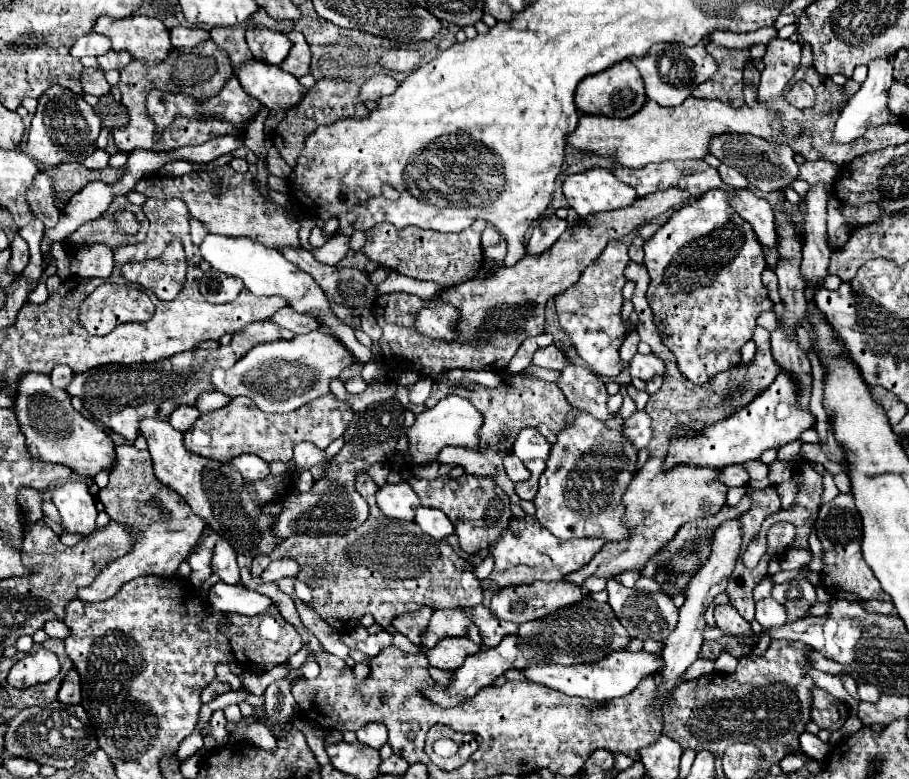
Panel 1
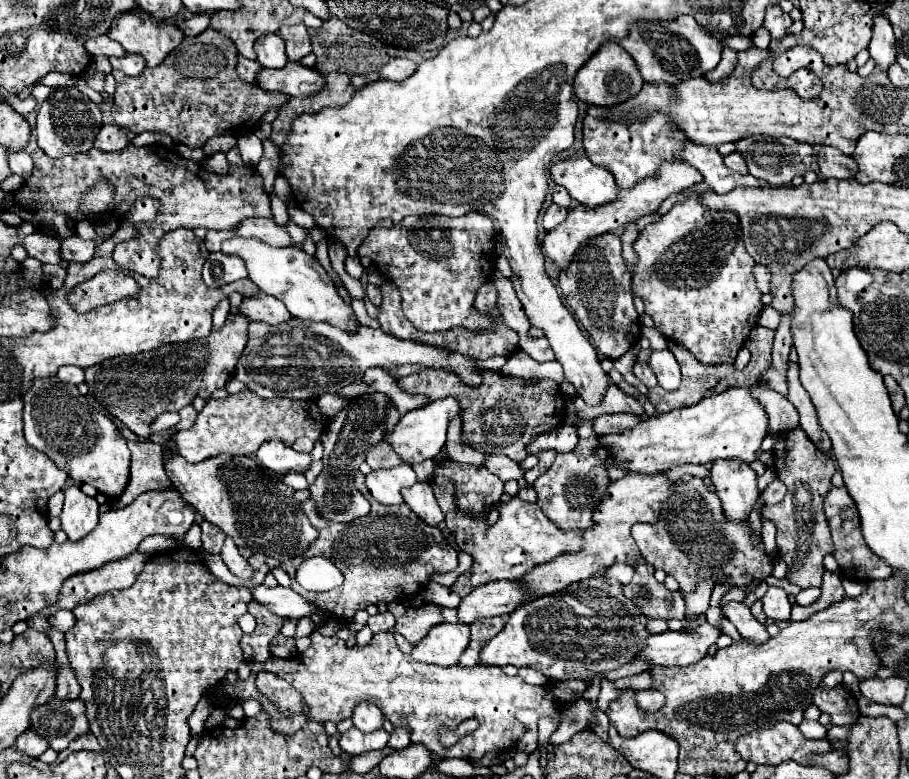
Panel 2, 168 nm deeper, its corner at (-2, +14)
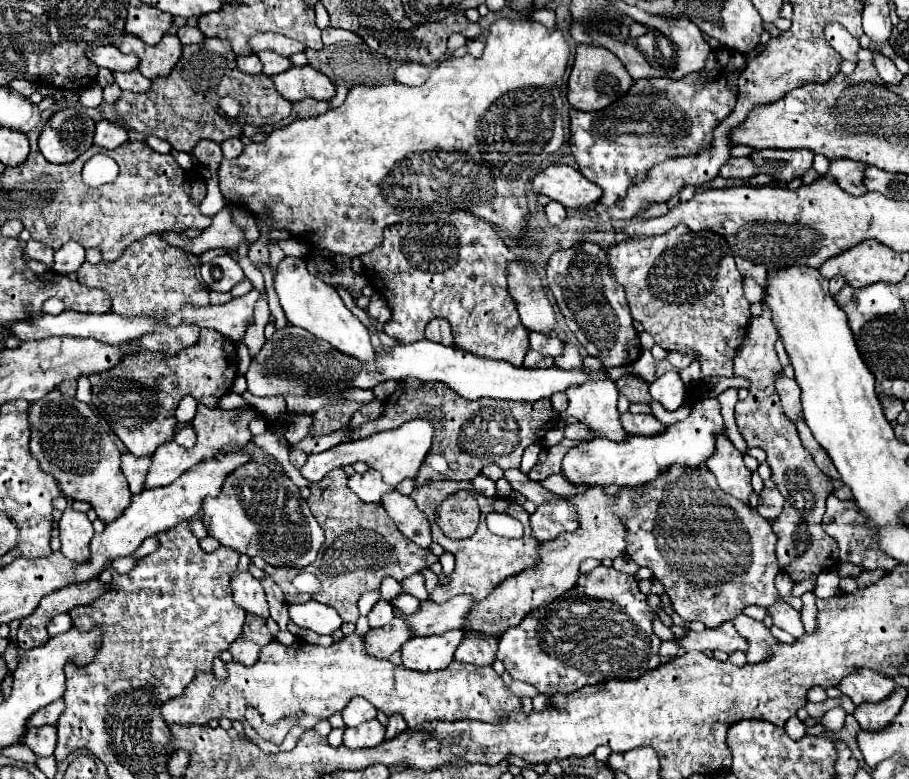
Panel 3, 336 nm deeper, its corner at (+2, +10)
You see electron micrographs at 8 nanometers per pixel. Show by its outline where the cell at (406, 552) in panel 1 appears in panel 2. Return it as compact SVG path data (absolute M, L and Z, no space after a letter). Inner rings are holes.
M355 472L353 484L367 498L369 504L373 504L371 512L361 520L325 520L319 516L315 500L309 498L303 502L305 514L319 530L317 544L313 544L313 548L309 548L307 552L311 556L331 558L345 576L345 582L331 594L331 614L343 620L351 620L357 610L363 610L367 604L379 604L381 600L407 602L413 598L413 594L429 584L429 576L433 572L453 572L457 568L457 550L443 540L439 528L417 520L417 516L413 516L411 508L405 504L377 504L367 489L365 476L361 472Z

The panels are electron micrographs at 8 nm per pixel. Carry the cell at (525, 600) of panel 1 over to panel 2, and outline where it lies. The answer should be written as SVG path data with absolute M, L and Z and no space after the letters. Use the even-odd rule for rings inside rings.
M493 582L473 588L469 596L461 598L457 606L457 618L461 624L473 624L479 618L511 614L527 596L527 590L519 582Z

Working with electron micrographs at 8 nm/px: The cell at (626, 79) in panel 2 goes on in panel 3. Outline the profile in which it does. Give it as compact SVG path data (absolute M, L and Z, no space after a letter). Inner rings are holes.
M583 44L583 46L577 46L575 64L567 84L569 84L569 92L567 92L569 104L575 110L593 112L593 110L603 110L615 100L619 100L621 96L625 96L625 92L633 84L633 78L629 76L629 72L625 72L625 66L621 64L621 60L617 60L617 56L613 56L613 52L591 44L589 46Z

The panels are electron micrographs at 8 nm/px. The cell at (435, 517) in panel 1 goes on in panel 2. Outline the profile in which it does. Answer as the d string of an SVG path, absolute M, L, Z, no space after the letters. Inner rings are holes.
M417 482L411 488L401 490L405 504L429 526L439 526L443 522L443 512L433 496L433 490L427 482Z

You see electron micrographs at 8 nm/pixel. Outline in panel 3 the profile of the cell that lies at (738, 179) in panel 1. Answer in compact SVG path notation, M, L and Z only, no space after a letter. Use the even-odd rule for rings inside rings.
M729 158L727 164L719 170L719 176L739 178L739 180L747 180L749 176L755 176L755 174L757 174L757 168L749 158Z

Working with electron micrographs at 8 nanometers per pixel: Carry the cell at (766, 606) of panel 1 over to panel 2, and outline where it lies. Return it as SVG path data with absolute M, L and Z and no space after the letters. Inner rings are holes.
M769 588L763 596L763 608L767 618L771 620L789 620L791 618L791 602L781 588Z

